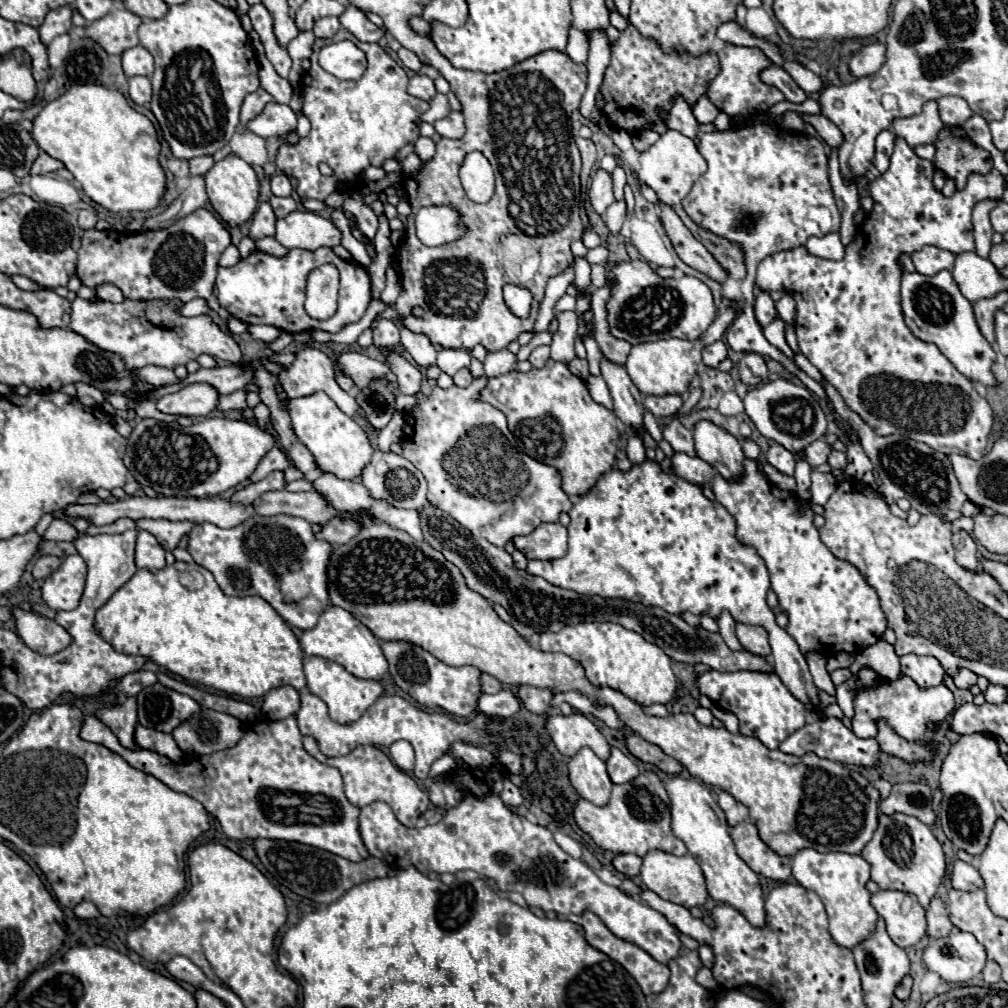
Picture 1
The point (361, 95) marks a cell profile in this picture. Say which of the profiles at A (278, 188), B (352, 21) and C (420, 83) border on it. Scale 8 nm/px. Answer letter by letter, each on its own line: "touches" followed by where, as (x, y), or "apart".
A: touches (287, 177)
B: touches (356, 37)
C: touches (414, 95)

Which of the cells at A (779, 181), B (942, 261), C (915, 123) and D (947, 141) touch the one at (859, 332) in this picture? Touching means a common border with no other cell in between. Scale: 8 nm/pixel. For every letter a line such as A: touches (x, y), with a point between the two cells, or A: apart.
A: touches (770, 255)
B: touches (933, 245)
C: touches (906, 141)
D: touches (974, 173)

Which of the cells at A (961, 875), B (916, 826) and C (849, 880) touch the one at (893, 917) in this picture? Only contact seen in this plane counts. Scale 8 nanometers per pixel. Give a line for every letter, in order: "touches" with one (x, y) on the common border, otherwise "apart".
A: apart
B: touches (907, 893)
C: touches (873, 907)

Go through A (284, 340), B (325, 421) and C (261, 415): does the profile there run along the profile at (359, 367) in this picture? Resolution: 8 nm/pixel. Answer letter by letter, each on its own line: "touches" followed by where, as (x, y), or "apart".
A: apart
B: apart
C: apart

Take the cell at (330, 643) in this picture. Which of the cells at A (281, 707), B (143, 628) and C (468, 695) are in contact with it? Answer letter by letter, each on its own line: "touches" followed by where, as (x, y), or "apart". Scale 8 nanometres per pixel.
A: apart
B: touches (301, 646)
C: touches (386, 660)

